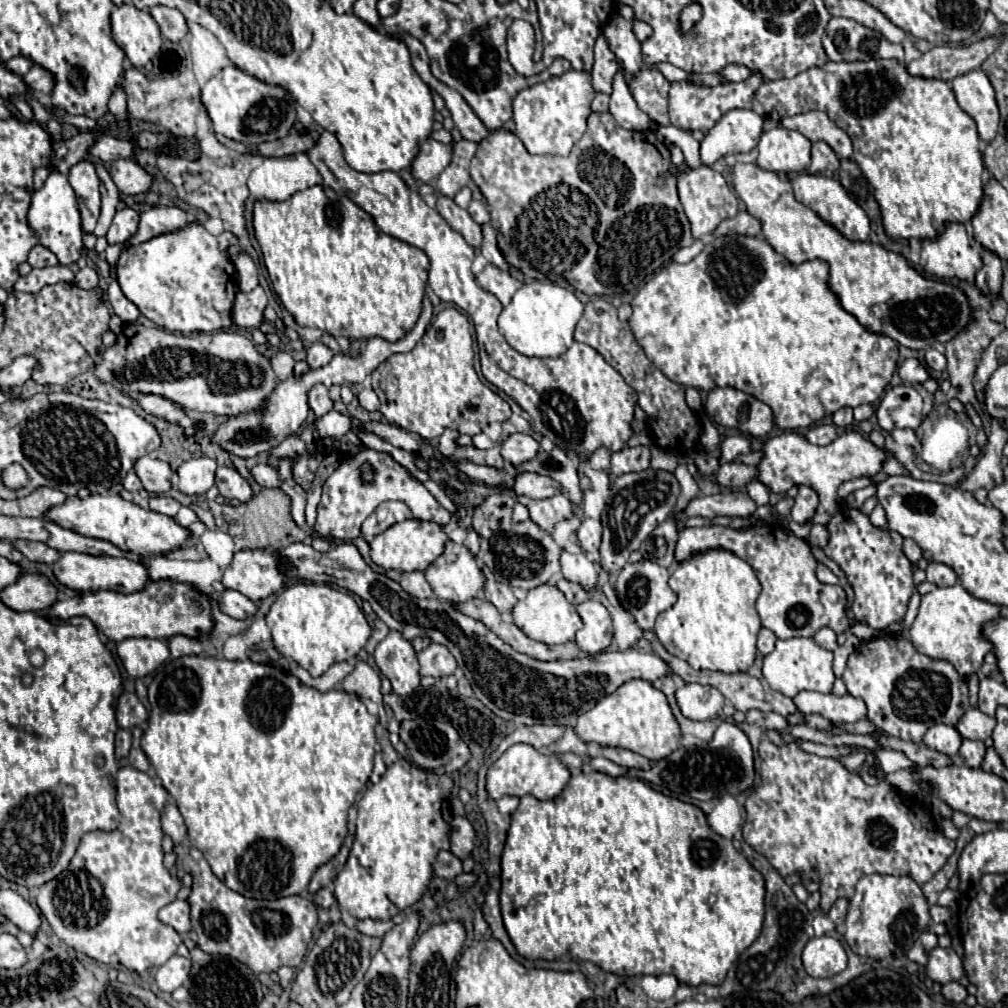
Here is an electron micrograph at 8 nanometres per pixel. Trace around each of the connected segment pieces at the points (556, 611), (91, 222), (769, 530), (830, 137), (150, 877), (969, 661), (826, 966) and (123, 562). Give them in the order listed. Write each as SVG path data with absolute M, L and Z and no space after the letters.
M539 585L527 593L525 599L517 601L513 607L513 623L531 639L547 643L547 645L559 645L575 639L575 633L581 629L581 617L575 611L575 605L571 605L565 595L555 585Z
M79 161L71 171L69 171L69 183L79 197L81 205L87 207L91 217L83 219L83 231L91 233L95 229L99 209L101 209L101 193L99 193L99 177L95 173L95 167L91 161Z
M703 525L683 529L679 533L675 559L685 561L693 555L693 551L697 553L713 547L729 549L753 567L763 587L757 599L757 613L761 617L763 627L771 629L779 639L813 637L821 627L829 627L835 633L843 633L849 627L849 619L845 615L845 591L841 585L825 585L817 579L817 559L805 539L795 537L779 525L753 525L753 529Z
M807 111L793 117L783 117L781 125L785 129L799 131L809 141L825 141L839 157L851 157L851 139L839 129L823 111Z
M121 767L117 775L117 807L121 811L119 827L113 831L89 831L81 837L75 857L69 867L55 879L37 889L37 907L51 925L53 933L87 957L105 965L123 965L131 971L143 973L149 967L161 967L181 945L181 935L159 921L157 911L171 903L181 889L181 881L163 865L163 829L161 813L169 793L151 775L133 767Z
M961 583L951 587L937 587L935 591L921 597L919 615L913 621L909 635L915 649L931 659L945 659L949 661L957 673L969 677L982 665L985 655L993 649L993 643L985 639L983 625L1001 617L1001 607L981 601L969 595Z
M811 937L803 949L803 967L811 977L833 977L847 967L847 953L835 937Z
M63 553L61 559L53 563L53 573L59 583L77 591L111 589L119 593L135 593L135 591L145 589L145 585L149 583L147 567L127 557L95 557L87 553Z

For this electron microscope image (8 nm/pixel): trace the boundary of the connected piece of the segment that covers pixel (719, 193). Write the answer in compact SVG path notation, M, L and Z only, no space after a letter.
M671 147L671 171L669 171L669 175L671 173L677 177L679 199L681 199L681 205L685 209L685 215L687 215L687 219L691 223L691 231L693 231L693 237L695 239L701 239L701 237L713 233L723 219L729 219L729 217L735 217L737 215L737 211L739 211L737 209L739 199L729 189L725 177L721 173L713 171L707 165L703 165L699 169L687 169L685 167L685 159L683 159L683 153L681 153L679 147Z

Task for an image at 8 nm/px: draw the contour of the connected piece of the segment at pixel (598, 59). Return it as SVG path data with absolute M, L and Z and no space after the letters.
M601 33L595 41L595 65L593 65L593 89L599 93L611 93L613 91L613 77L619 69L619 61L615 53L609 49L609 43L605 35Z

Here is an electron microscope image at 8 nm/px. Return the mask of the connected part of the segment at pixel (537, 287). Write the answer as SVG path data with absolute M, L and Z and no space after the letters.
M533 281L525 283L511 299L509 305L503 307L499 315L499 333L507 339L507 343L527 357L559 357L573 343L573 331L577 321L583 315L583 303L573 295L573 291L555 285L552 281Z

